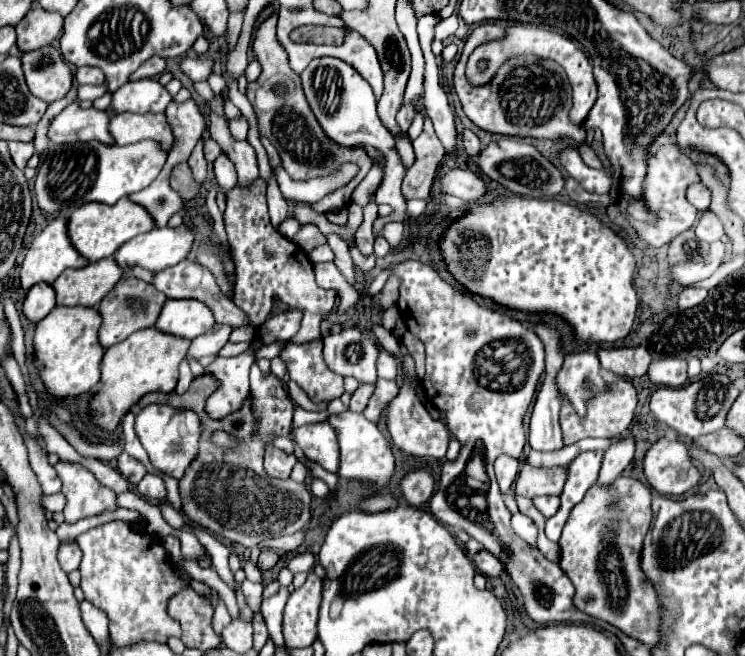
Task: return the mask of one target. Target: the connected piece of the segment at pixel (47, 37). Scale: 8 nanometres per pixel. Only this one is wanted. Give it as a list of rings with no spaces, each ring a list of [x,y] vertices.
[[[40,7],[30,9],[28,15],[16,25],[18,49],[22,53],[28,53],[50,45],[60,35],[62,21],[62,15],[54,15],[52,11],[44,11]]]

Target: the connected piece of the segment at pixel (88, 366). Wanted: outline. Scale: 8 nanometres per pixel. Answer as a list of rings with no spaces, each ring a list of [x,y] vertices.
[[[54,307],[34,331],[34,365],[46,387],[46,393],[62,401],[88,393],[100,381],[100,361],[104,349],[98,343],[100,313],[92,307]]]

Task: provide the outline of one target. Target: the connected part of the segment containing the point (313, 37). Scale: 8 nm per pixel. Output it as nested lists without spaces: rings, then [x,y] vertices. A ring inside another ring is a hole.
[[[306,25],[306,27],[298,27],[290,33],[290,39],[292,41],[298,41],[298,43],[324,43],[324,45],[338,45],[340,41],[344,41],[344,35],[346,35],[346,29],[344,27],[312,27],[312,25]]]

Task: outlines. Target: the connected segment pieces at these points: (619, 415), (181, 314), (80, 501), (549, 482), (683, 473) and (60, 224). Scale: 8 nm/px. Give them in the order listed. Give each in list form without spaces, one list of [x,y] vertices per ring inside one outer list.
[[[618,379],[608,383],[606,391],[594,395],[588,403],[588,413],[584,417],[580,417],[572,403],[568,403],[568,399],[562,399],[562,411],[560,411],[560,425],[563,435],[564,445],[572,445],[576,441],[584,439],[584,437],[616,437],[620,433],[624,433],[632,419],[634,419],[634,409],[636,409],[638,397],[636,397],[636,389],[632,387],[632,383]]]
[[[168,299],[154,325],[162,333],[194,339],[214,327],[212,311],[194,299]]]
[[[58,461],[54,469],[64,483],[62,493],[68,499],[68,505],[64,509],[66,523],[76,523],[106,509],[116,509],[116,493],[108,487],[102,487],[96,477],[82,465]]]
[[[528,463],[522,465],[514,491],[524,497],[538,497],[538,495],[560,495],[566,483],[568,469],[554,467],[554,469],[536,469]]]
[[[660,439],[644,457],[644,473],[660,495],[682,495],[698,485],[702,473],[692,463],[688,449],[680,441]]]
[[[54,219],[28,247],[20,267],[20,289],[28,291],[36,283],[52,283],[64,269],[86,267],[88,259],[80,257],[66,233],[66,221]]]

